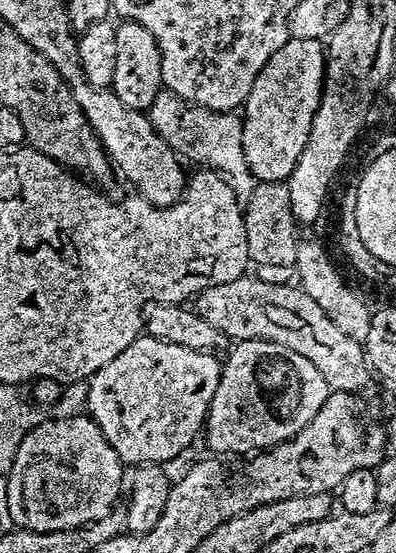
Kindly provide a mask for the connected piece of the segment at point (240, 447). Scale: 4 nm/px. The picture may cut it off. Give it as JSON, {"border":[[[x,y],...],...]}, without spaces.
{"border":[[[268,340],[238,341],[227,354],[205,421],[205,437],[212,453],[254,454],[292,440],[325,406],[329,389],[321,370],[309,358]]]}

